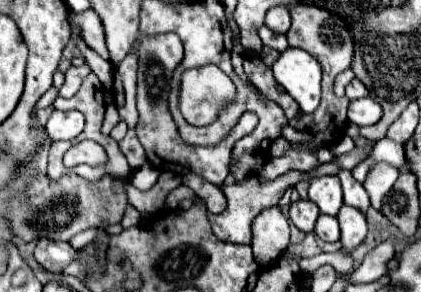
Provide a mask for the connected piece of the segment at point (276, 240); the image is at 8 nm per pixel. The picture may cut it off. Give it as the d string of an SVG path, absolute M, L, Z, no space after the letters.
M280 206L262 210L252 224L252 234L252 250L256 262L260 266L270 266L270 262L276 262L284 248L290 244L290 226Z

